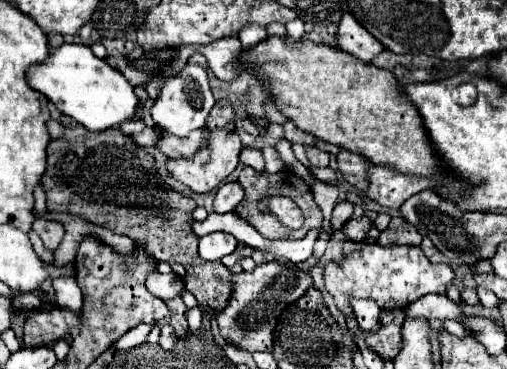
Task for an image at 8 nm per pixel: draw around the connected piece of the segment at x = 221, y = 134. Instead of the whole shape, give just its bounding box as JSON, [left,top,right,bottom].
[169,101,241,193]

